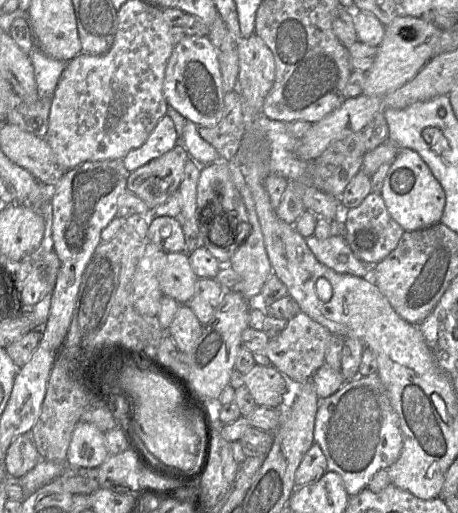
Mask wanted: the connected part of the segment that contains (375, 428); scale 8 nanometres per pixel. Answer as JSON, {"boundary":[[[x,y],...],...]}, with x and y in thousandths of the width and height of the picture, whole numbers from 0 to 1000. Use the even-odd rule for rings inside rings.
{"boundary":[[[825,727],[758,741],[734,766],[699,778],[683,850],[712,893],[714,916],[747,930],[764,969],[801,951],[821,920],[858,906],[880,871],[869,811]]]}

